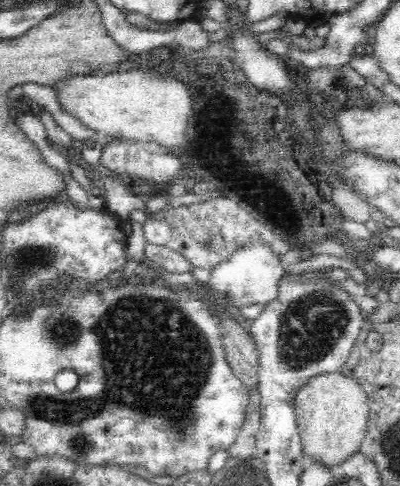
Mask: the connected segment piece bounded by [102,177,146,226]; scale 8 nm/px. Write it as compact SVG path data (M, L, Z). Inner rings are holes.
M108 177L104 179L104 187L106 187L106 198L102 202L110 213L118 215L118 219L124 221L126 226L131 223L133 210L144 211L146 208L146 197L136 194L125 183Z

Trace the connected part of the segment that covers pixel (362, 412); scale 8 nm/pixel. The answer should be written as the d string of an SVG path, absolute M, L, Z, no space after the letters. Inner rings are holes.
M340 371L330 374L316 374L308 378L295 391L295 415L299 429L303 454L307 459L317 459L324 466L338 466L350 454L356 454L362 444L362 438L367 434L368 399L364 389L357 380L349 375L342 375Z

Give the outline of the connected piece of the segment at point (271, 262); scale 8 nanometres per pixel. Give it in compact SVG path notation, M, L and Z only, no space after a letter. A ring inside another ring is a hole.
M252 242L236 250L228 260L211 270L208 286L224 294L232 310L251 304L265 304L278 297L278 284L284 274L280 257L274 256L267 244Z

